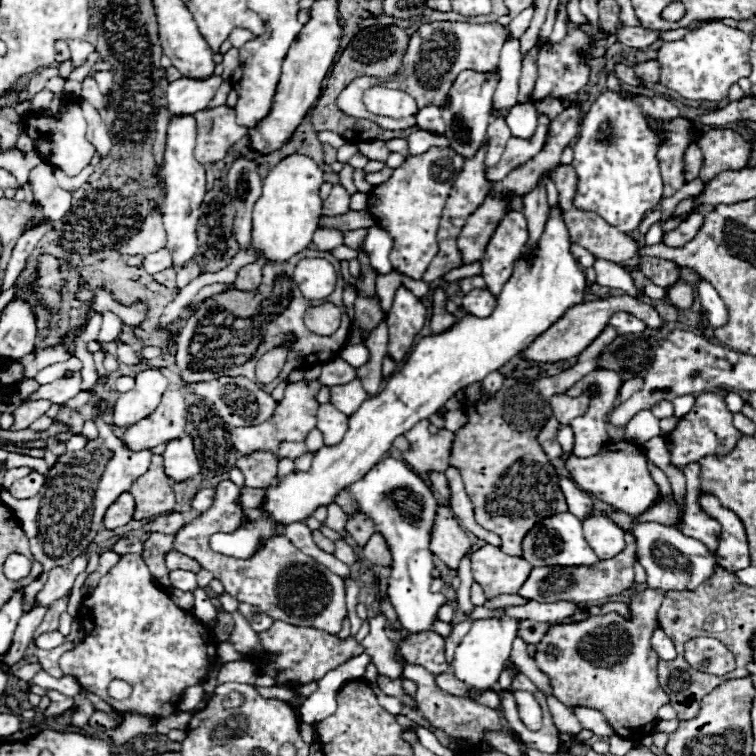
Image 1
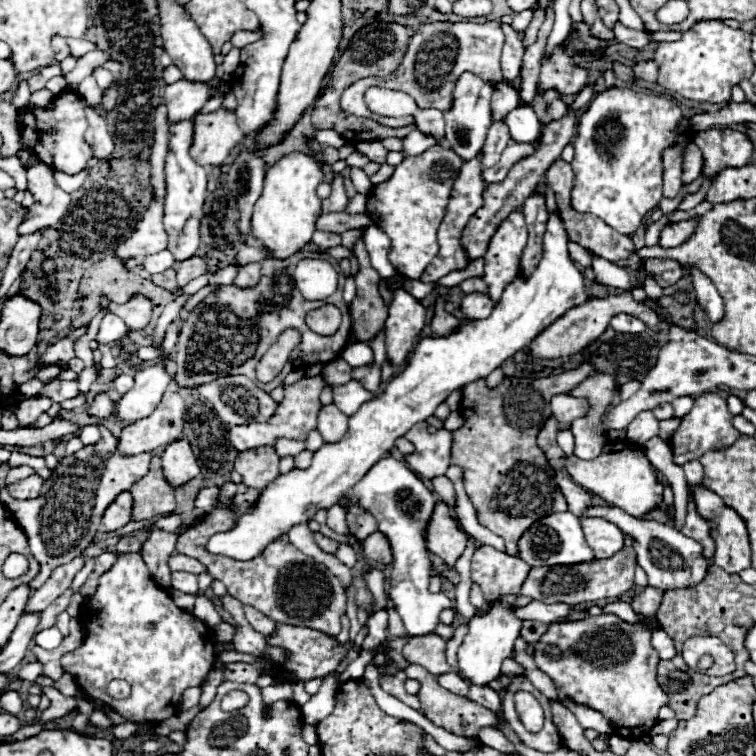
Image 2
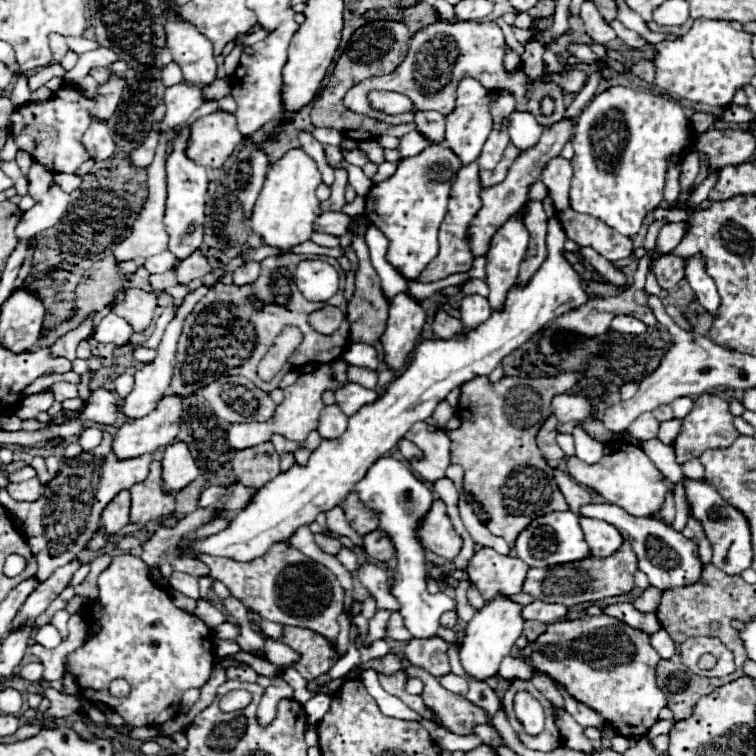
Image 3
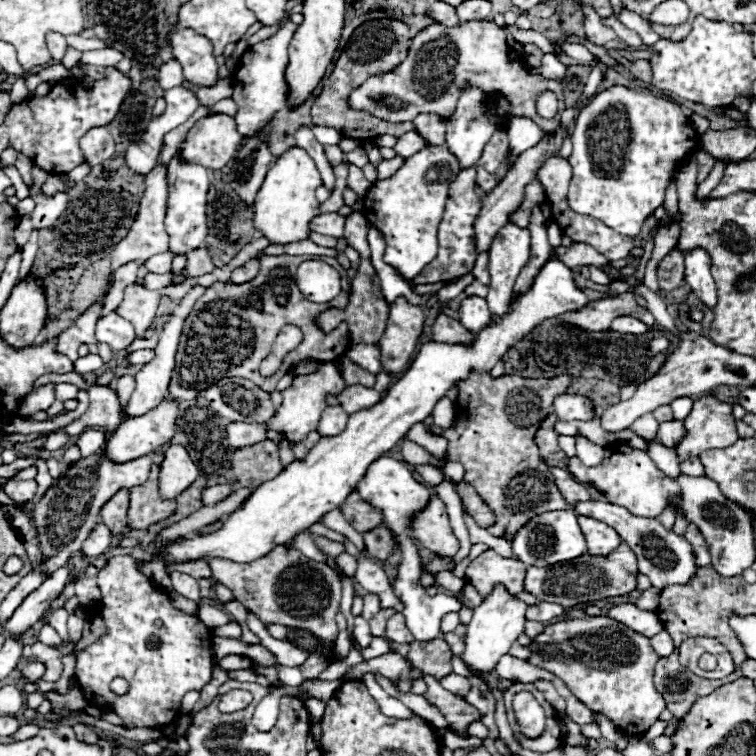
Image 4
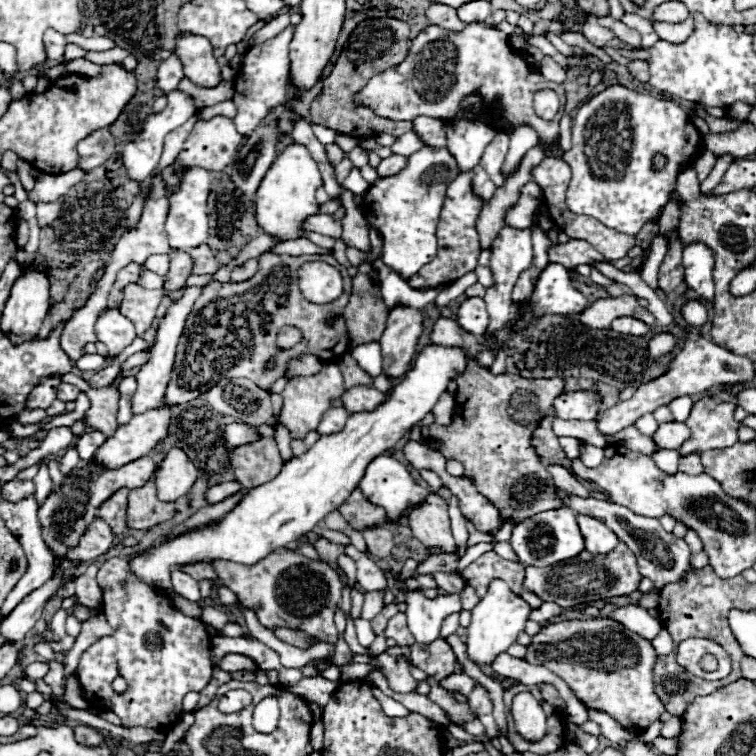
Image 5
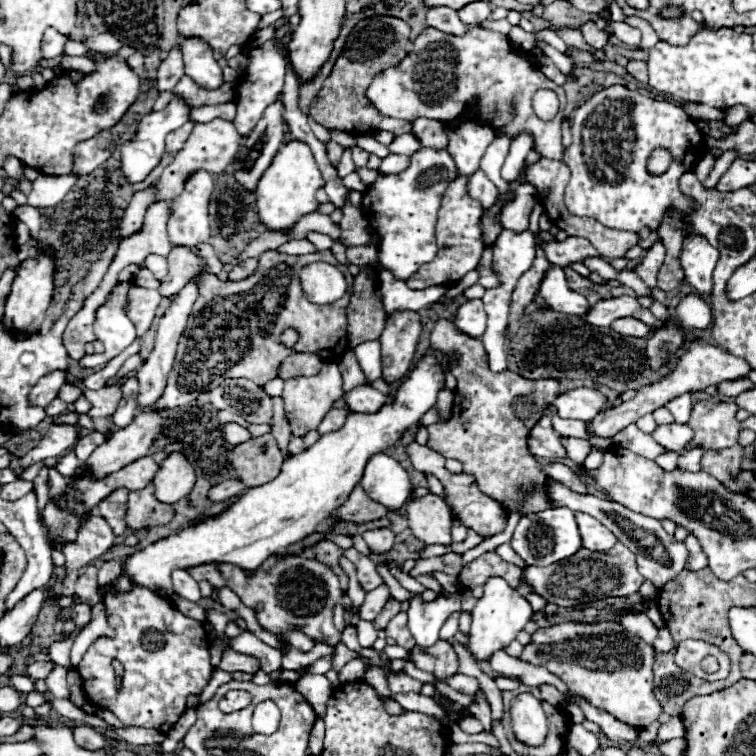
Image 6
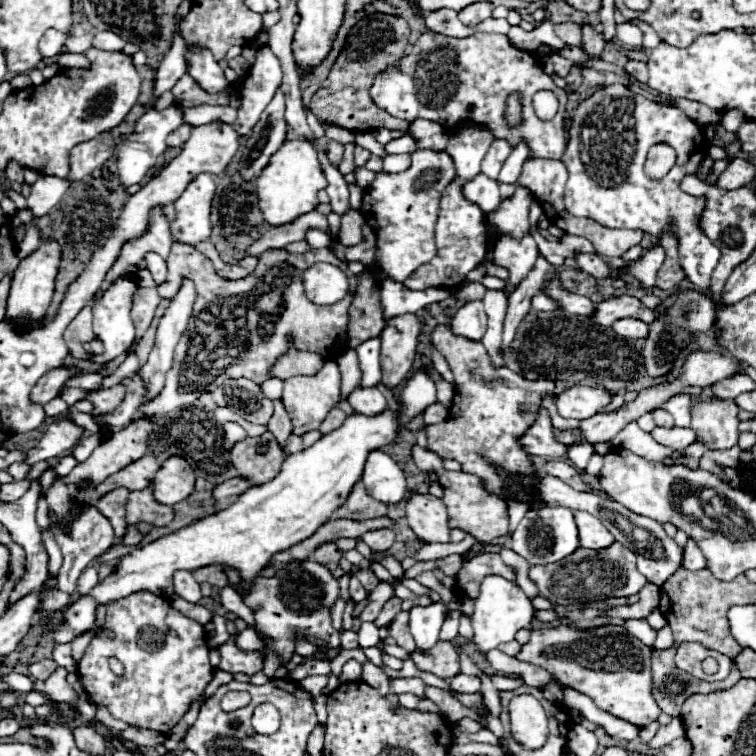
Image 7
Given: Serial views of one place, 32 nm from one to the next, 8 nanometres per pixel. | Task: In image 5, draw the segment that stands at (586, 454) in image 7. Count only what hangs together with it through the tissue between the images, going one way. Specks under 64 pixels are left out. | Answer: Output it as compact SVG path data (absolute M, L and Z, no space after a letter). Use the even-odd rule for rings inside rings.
M560 438L560 446L566 452L566 458L580 460L580 442L576 438Z

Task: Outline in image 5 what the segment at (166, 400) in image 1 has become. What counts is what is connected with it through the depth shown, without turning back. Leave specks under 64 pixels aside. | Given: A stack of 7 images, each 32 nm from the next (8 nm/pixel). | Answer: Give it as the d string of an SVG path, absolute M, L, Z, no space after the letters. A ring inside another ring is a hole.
M160 406L156 410L148 410L144 414L136 414L126 426L120 426L114 436L110 436L92 456L92 462L104 468L120 468L136 458L146 456L160 440L164 440L170 434L170 420L172 420L172 408Z

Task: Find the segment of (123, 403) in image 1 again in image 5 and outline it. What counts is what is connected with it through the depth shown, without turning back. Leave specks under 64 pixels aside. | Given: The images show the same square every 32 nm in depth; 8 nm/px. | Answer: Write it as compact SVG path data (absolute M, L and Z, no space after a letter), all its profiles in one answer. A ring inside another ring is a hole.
M188 286L184 290L184 296L178 298L174 302L174 306L168 308L166 316L160 318L160 324L158 324L158 332L156 332L156 344L152 348L152 354L150 354L150 360L138 370L136 374L136 382L138 382L138 390L134 392L134 398L132 398L132 412L134 414L142 414L146 410L152 410L160 404L160 398L164 396L164 390L168 386L168 376L174 368L174 356L176 356L176 346L178 346L178 340L180 340L180 334L184 334L184 326L186 326L186 318L196 302L196 298L200 296L202 290L198 286Z

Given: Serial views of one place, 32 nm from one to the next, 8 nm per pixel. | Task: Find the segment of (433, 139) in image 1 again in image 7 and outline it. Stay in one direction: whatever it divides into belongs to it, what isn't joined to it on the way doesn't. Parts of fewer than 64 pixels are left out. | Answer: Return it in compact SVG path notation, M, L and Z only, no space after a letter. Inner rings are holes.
M408 134L398 140L390 140L388 144L384 144L384 150L386 150L386 154L412 154L412 152L416 152L416 142Z

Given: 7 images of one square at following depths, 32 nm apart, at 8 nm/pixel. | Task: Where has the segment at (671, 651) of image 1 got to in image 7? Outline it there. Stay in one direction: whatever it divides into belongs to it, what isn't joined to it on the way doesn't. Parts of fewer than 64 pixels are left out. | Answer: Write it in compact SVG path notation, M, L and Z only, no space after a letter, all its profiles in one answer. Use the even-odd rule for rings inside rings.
M666 624L662 630L658 630L658 638L656 638L656 642L654 642L654 648L658 648L658 650L666 650L666 648L670 648L674 642L672 642L672 630L670 630L670 626Z

